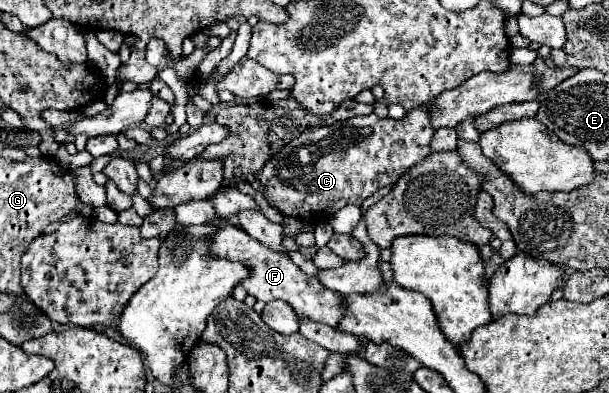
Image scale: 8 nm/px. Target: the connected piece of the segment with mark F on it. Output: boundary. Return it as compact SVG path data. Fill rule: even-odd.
M211 221L211 225L219 227L219 231L211 243L211 253L233 259L233 261L241 261L253 271L253 275L249 279L241 281L241 285L245 287L245 291L249 295L253 295L257 301L263 301L263 303L281 299L281 301L289 303L301 319L319 321L329 327L337 327L341 323L341 319L347 313L347 301L343 295L321 285L321 281L317 277L307 277L287 255L277 255L275 251L261 247L261 243L257 243L253 237L249 237L243 229L231 227L223 221Z

